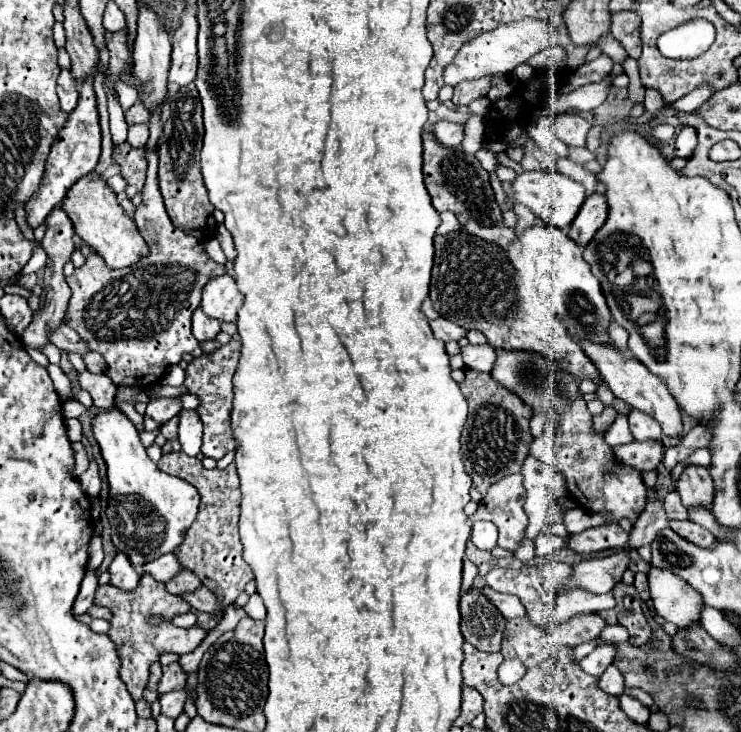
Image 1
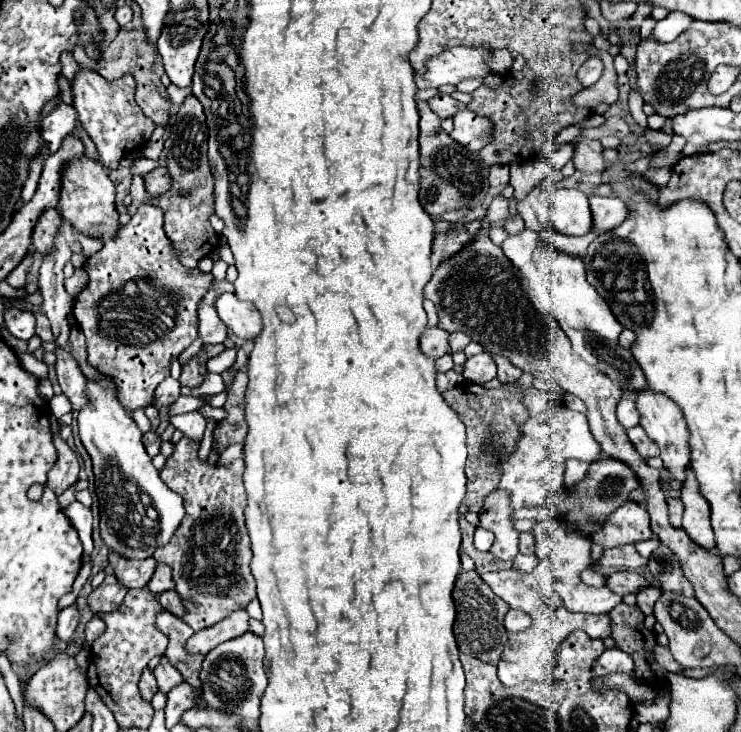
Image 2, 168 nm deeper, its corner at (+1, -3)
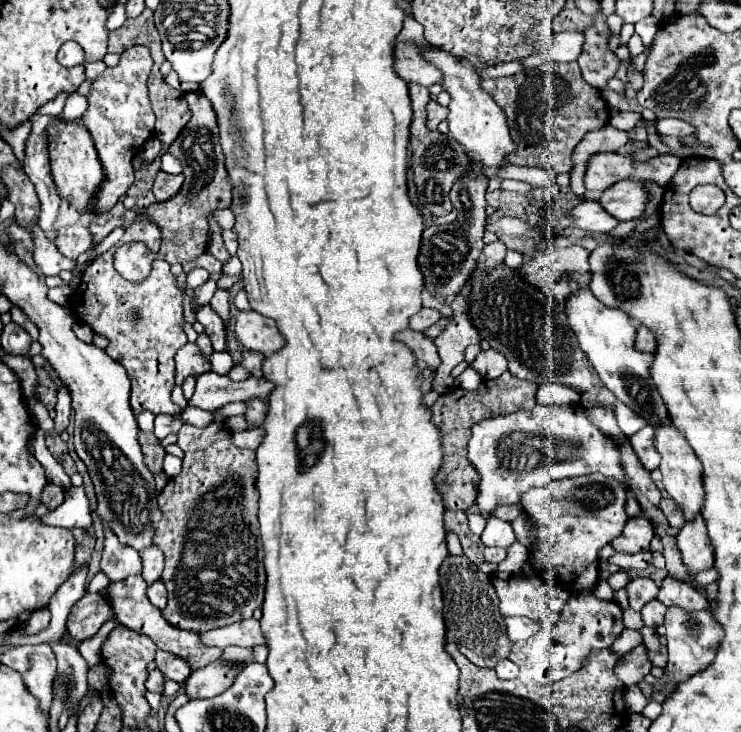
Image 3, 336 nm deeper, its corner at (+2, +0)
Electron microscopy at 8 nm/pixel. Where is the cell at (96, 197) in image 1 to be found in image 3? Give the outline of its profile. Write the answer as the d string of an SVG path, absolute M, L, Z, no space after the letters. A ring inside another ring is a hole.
M54 117L46 127L48 133L48 153L50 153L50 165L52 165L52 177L58 187L58 193L64 201L74 205L80 213L84 213L92 201L92 193L96 193L96 187L104 179L104 169L100 169L100 159L94 149L90 133L80 125L78 121L66 121L62 117Z

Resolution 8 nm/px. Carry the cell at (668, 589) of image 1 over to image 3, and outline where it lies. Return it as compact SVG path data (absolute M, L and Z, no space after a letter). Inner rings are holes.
M668 609L666 613L666 637L668 637L668 665L664 669L664 677L658 679L652 685L652 699L662 703L666 701L666 693L664 687L668 683L684 683L688 681L692 675L704 671L708 665L712 665L714 653L720 645L720 639L724 637L724 631L720 629L720 625L716 625L712 621L712 613L710 611L684 611L684 609Z

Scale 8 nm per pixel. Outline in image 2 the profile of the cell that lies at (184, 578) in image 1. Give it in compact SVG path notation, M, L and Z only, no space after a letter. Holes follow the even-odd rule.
M165 564L157 566L157 572L153 574L153 580L147 584L151 592L163 594L167 590L175 590L175 580L173 580L173 570Z

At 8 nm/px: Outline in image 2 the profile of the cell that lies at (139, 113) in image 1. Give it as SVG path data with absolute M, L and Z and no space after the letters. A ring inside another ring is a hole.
M79 66L79 72L75 74L71 90L73 90L73 108L77 110L81 124L85 126L91 140L95 142L101 162L109 170L117 168L119 160L125 154L139 150L149 140L155 124L141 112L141 108L133 98L135 94L133 76L123 76L119 80L109 81L99 72Z

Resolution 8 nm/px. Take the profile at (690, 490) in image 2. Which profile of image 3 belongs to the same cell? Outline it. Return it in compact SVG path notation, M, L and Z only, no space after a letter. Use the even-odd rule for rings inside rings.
M696 517L692 525L684 525L680 531L680 537L676 541L682 561L688 569L688 573L698 573L714 567L714 547L710 543L706 525L702 517Z

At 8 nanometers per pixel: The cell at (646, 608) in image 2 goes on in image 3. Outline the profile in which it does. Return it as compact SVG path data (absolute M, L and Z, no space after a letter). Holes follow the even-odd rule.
M654 599L654 601L650 601L648 605L644 605L644 609L642 609L640 613L642 613L644 625L648 625L648 627L660 627L660 625L664 623L666 607L660 605L658 599Z

